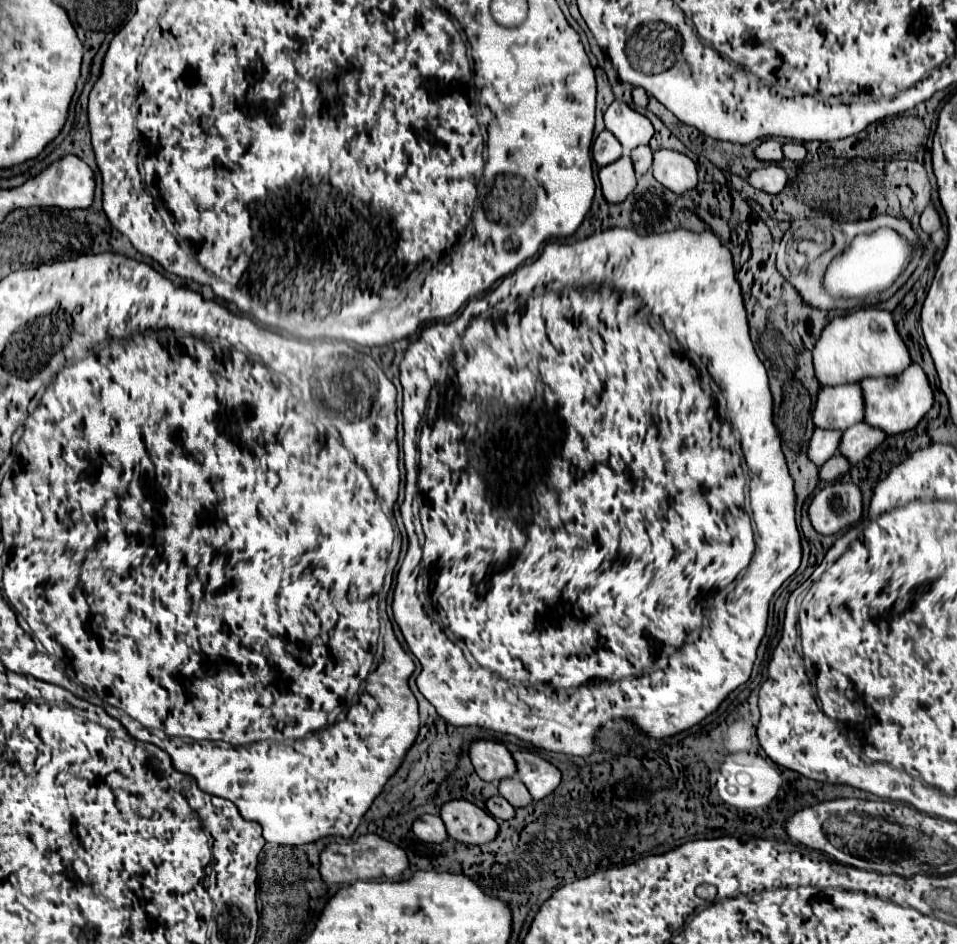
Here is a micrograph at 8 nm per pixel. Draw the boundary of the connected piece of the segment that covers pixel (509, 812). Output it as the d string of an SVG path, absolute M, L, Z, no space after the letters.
M495 795L487 801L487 811L495 817L495 819L513 819L515 817L515 809L513 805L507 803L507 799L503 799L501 795Z

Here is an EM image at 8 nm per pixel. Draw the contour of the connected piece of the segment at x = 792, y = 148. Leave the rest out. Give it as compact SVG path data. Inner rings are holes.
M785 143L783 145L783 153L785 153L785 159L803 161L807 157L807 147L801 145L801 143Z

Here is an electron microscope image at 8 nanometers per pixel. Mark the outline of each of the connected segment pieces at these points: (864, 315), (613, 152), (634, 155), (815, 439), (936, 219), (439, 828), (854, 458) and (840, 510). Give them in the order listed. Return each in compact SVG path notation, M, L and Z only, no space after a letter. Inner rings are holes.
M859 309L845 317L835 317L821 333L813 349L815 377L821 385L845 385L857 383L865 377L893 377L901 375L905 367L913 363L909 347L895 327L895 319L889 311Z
M601 131L601 135L595 139L593 145L593 159L597 165L609 165L613 161L617 161L623 155L621 151L621 143L617 141L617 137L611 131Z
M639 145L631 151L631 159L633 159L633 165L635 165L635 171L637 175L643 175L651 169L651 163L653 163L653 151L649 145Z
M815 429L811 441L809 441L809 459L815 465L823 465L833 455L837 455L837 443L841 441L841 431L833 429Z
M927 205L925 211L921 213L921 227L927 233L935 233L937 229L941 229L941 215L935 209L935 205Z
M423 815L413 823L413 833L427 843L443 843L447 841L447 829L439 815Z
M857 423L843 431L841 441L841 455L849 457L849 461L855 465L863 461L871 451L875 451L883 441L887 439L885 431L877 431L877 427L869 427L867 423Z
M835 481L821 489L809 505L811 525L823 533L833 535L855 525L863 513L863 493L855 483Z

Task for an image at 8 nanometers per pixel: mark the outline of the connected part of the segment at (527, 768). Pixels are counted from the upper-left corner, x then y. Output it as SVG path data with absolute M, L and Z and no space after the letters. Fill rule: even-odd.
M517 751L513 753L513 757L517 761L517 775L527 785L533 799L543 799L545 795L551 795L551 791L555 791L561 783L559 769L539 755L529 751Z

